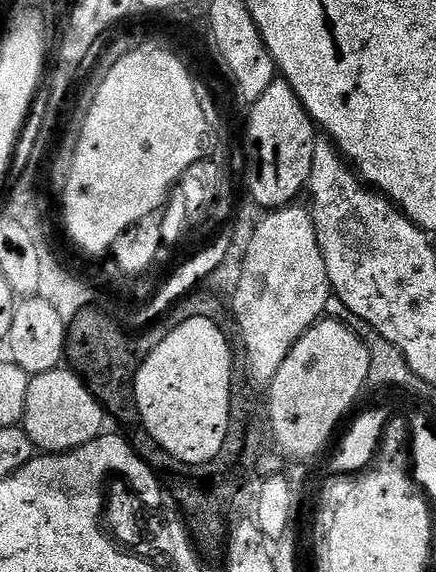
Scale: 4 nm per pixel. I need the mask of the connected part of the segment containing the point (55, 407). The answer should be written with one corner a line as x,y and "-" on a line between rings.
68,367
38,373
27,387
23,428
38,450
65,453
102,436
107,414
80,377

